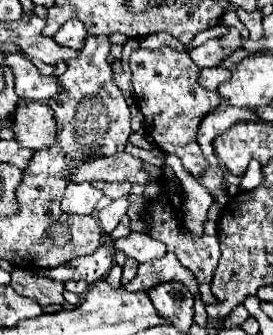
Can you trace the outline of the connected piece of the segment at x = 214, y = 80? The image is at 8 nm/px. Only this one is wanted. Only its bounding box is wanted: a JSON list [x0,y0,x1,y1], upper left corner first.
[199,68,231,91]

